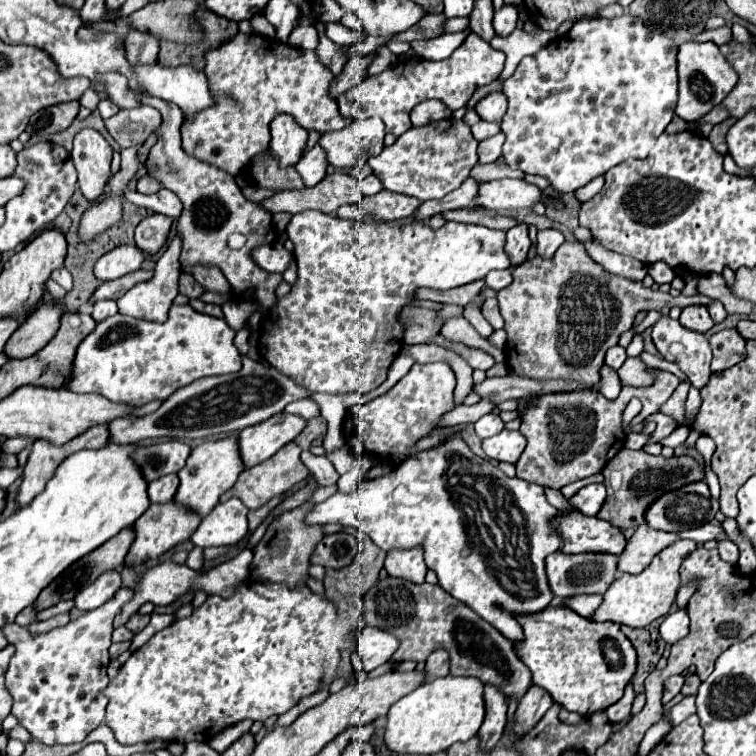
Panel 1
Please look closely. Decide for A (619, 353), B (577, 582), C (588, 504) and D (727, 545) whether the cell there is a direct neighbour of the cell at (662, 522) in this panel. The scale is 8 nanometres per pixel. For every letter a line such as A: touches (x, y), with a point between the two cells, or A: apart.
A: apart
B: apart
C: apart
D: apart

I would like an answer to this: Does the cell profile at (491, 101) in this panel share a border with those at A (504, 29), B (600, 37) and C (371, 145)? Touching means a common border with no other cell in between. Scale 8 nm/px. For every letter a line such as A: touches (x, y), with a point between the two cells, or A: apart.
A: apart
B: touches (507, 105)
C: apart

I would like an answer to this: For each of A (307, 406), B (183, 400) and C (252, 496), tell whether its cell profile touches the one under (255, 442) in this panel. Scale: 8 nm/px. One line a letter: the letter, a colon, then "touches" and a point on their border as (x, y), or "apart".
A: touches (295, 414)
B: touches (259, 423)
C: touches (269, 456)

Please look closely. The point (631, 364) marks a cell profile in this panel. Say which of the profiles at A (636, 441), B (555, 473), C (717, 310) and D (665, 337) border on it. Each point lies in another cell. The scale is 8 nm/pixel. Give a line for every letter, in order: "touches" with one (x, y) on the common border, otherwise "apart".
A: apart
B: touches (642, 387)
C: apart
D: apart

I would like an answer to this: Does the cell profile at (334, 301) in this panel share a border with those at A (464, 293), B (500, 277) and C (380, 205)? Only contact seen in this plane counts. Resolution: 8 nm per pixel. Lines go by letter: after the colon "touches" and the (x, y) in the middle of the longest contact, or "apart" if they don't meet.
A: touches (446, 289)
B: touches (496, 269)
C: touches (349, 218)

